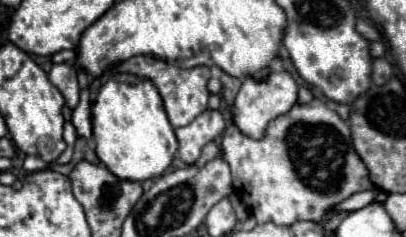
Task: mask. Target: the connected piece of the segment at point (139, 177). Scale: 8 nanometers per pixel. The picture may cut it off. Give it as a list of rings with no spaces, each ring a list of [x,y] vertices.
[[[112,75],[92,105],[92,131],[98,159],[124,181],[144,183],[166,173],[178,151],[174,129],[166,117],[158,89],[136,75]]]

